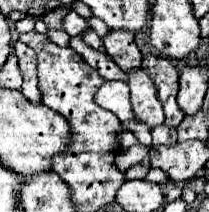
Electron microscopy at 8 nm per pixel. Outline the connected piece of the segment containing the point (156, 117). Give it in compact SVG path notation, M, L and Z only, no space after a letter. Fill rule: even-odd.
M131 69L127 73L127 81L131 85L131 105L135 119L151 129L159 127L163 123L163 107L157 99L151 77L143 69Z

